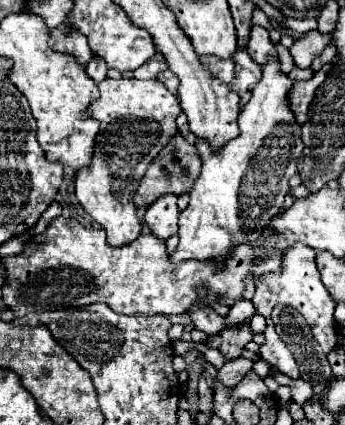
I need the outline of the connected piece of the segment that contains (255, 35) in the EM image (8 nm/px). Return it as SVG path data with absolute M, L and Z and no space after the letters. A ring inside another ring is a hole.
M258 25L252 27L250 43L248 43L246 51L250 53L250 57L258 65L264 65L268 61L268 57L276 57L276 49L274 49L274 45L270 41L270 33L264 27L258 27Z

